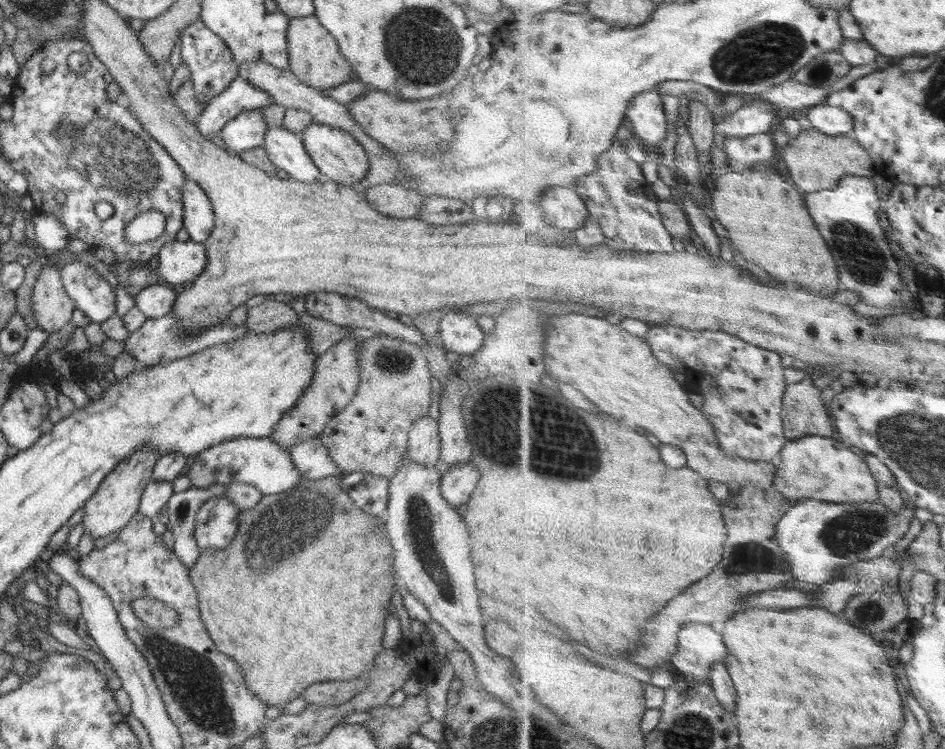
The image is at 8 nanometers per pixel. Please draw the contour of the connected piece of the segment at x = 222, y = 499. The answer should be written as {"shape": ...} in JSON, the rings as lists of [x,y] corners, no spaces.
{"shape":[[[222,494],[204,501],[194,521],[198,546],[203,551],[228,548],[238,532],[242,511],[228,495]]]}

